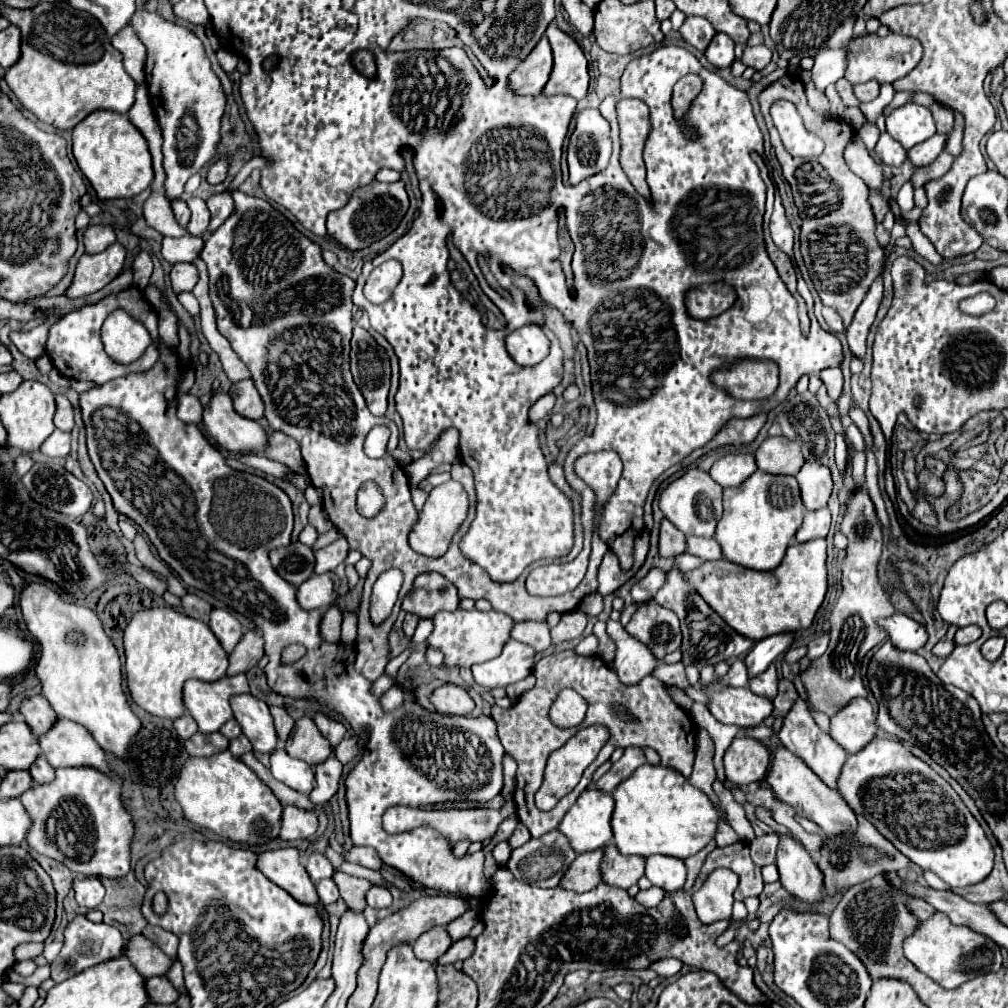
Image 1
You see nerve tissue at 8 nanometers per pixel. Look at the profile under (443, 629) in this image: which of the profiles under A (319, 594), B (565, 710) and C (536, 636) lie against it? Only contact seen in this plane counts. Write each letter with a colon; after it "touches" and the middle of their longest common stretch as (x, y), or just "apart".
A: apart
B: apart
C: touches (510, 629)

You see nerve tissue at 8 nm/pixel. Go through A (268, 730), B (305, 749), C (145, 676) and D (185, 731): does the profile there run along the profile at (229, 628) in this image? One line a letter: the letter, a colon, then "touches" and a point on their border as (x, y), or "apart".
A: apart
B: apart
C: touches (217, 638)
D: apart

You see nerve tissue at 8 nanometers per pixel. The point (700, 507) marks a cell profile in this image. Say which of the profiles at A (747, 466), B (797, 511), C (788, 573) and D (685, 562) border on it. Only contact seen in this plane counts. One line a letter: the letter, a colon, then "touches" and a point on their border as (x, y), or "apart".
A: touches (715, 480)
B: touches (721, 514)
C: apart
D: apart

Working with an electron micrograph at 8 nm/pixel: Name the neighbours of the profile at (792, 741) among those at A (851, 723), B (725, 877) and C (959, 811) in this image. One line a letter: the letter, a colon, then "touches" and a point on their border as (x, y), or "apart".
A: touches (837, 742)
B: apart
C: touches (840, 771)

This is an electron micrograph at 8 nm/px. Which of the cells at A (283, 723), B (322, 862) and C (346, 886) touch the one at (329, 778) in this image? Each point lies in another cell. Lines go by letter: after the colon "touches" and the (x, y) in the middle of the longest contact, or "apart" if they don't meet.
A: apart
B: apart
C: apart

